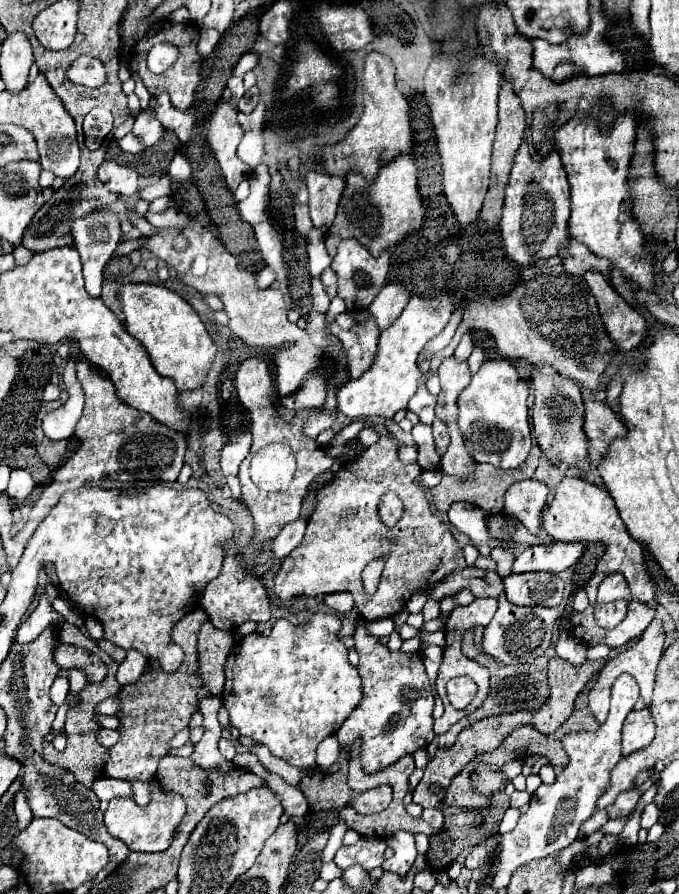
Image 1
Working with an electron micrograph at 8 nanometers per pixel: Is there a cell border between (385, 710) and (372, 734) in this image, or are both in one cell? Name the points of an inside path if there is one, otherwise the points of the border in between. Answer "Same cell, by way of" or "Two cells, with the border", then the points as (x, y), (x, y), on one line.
Same cell, by way of (378, 723)

